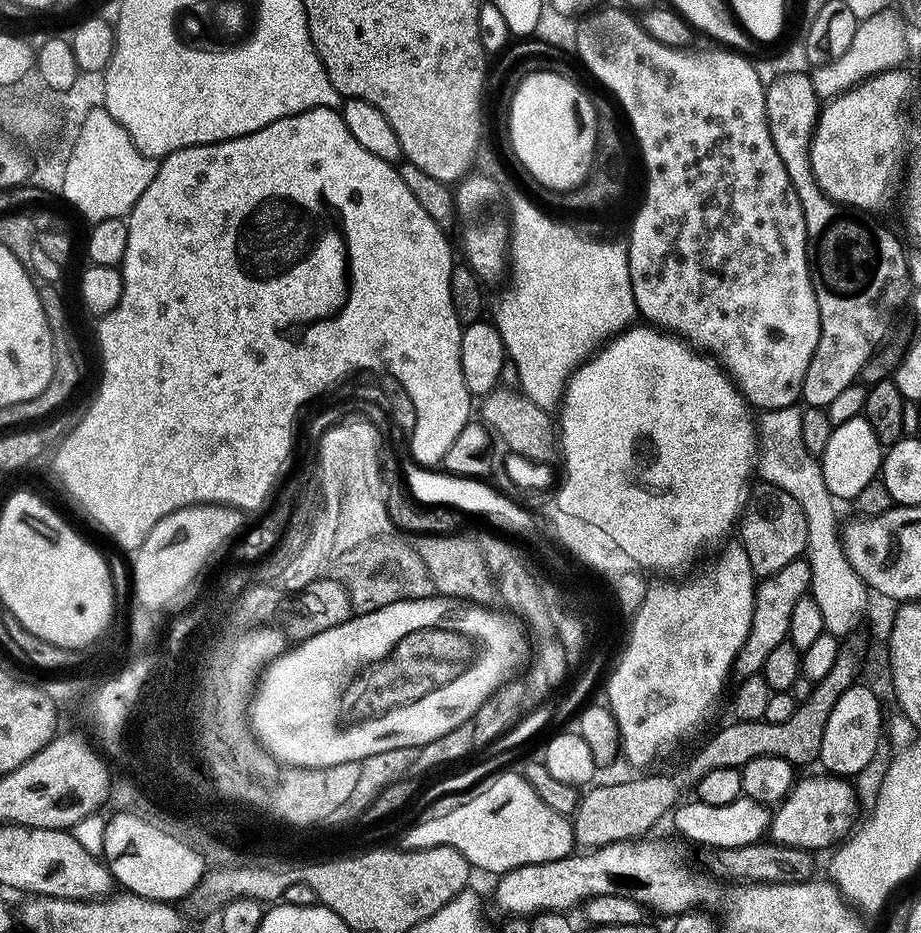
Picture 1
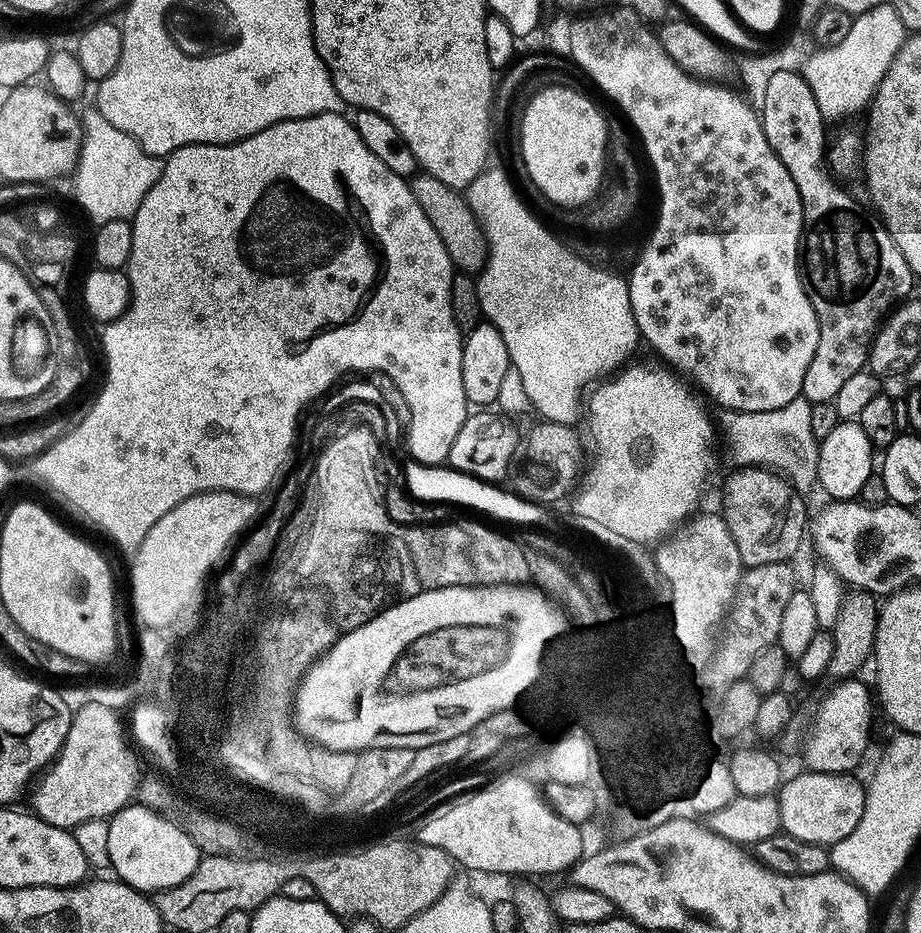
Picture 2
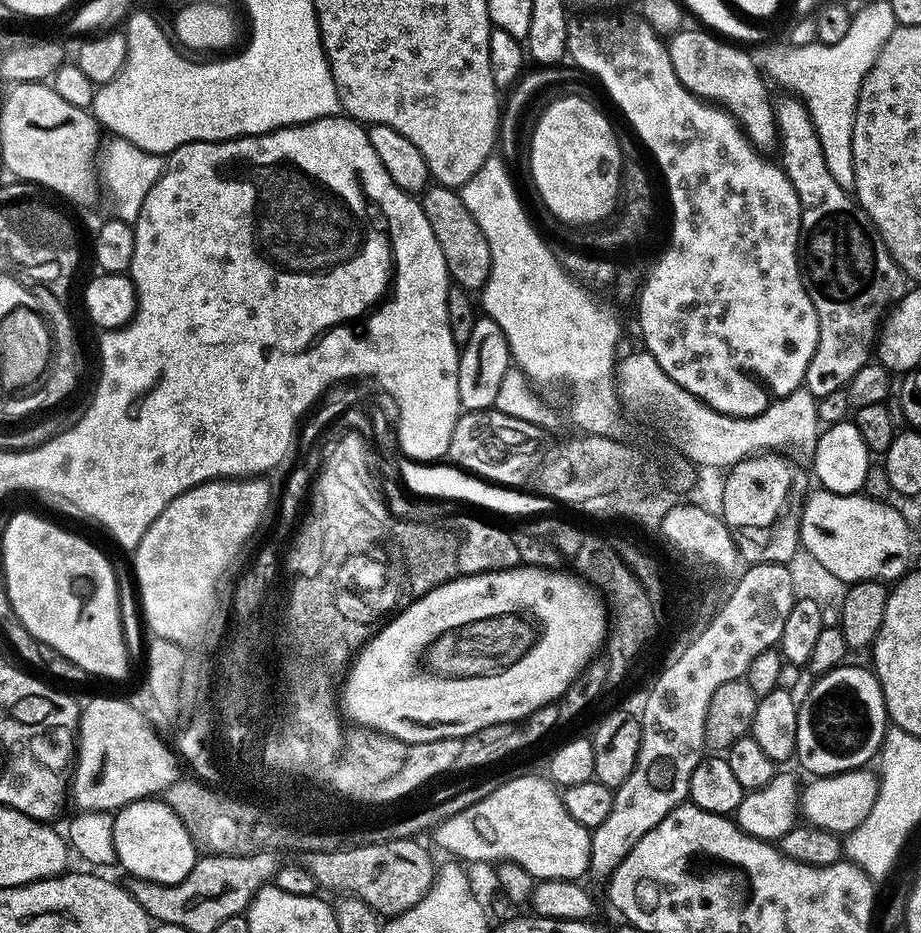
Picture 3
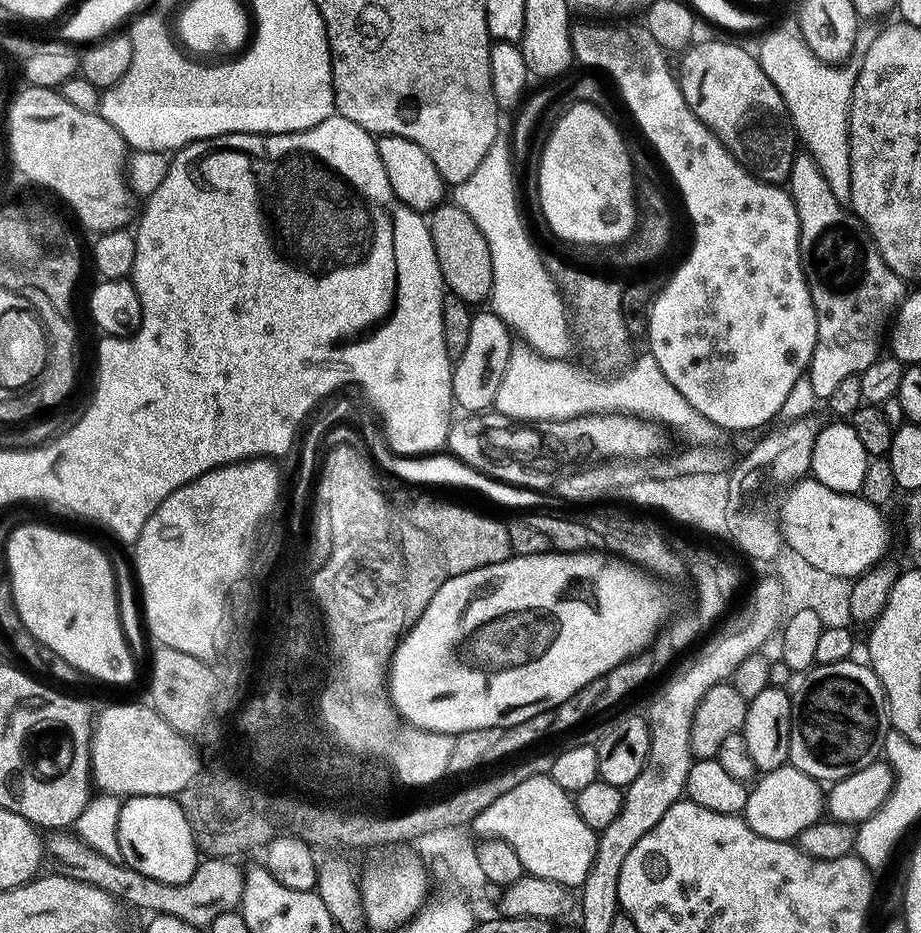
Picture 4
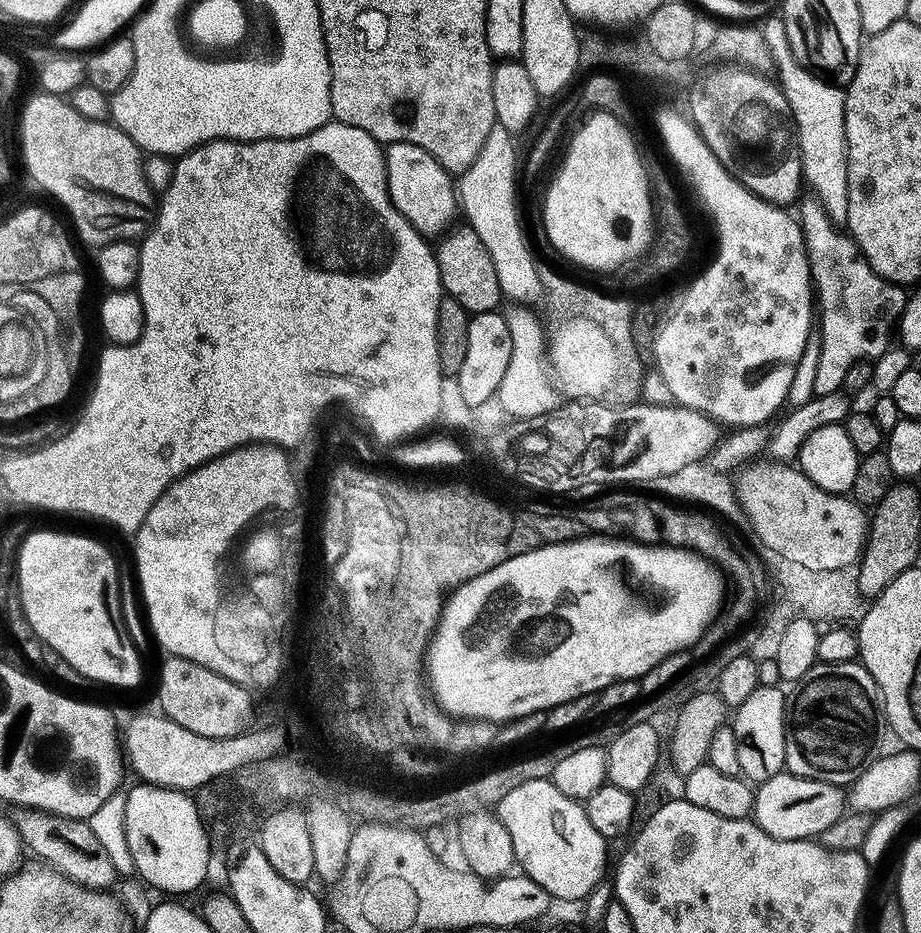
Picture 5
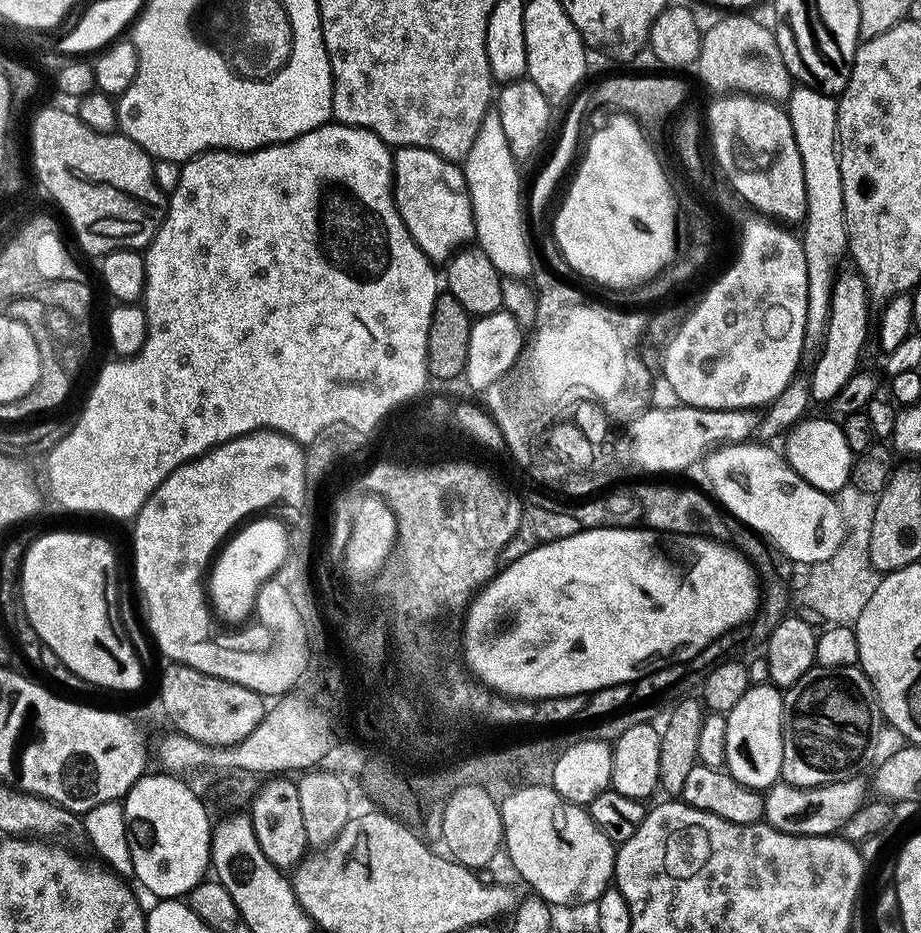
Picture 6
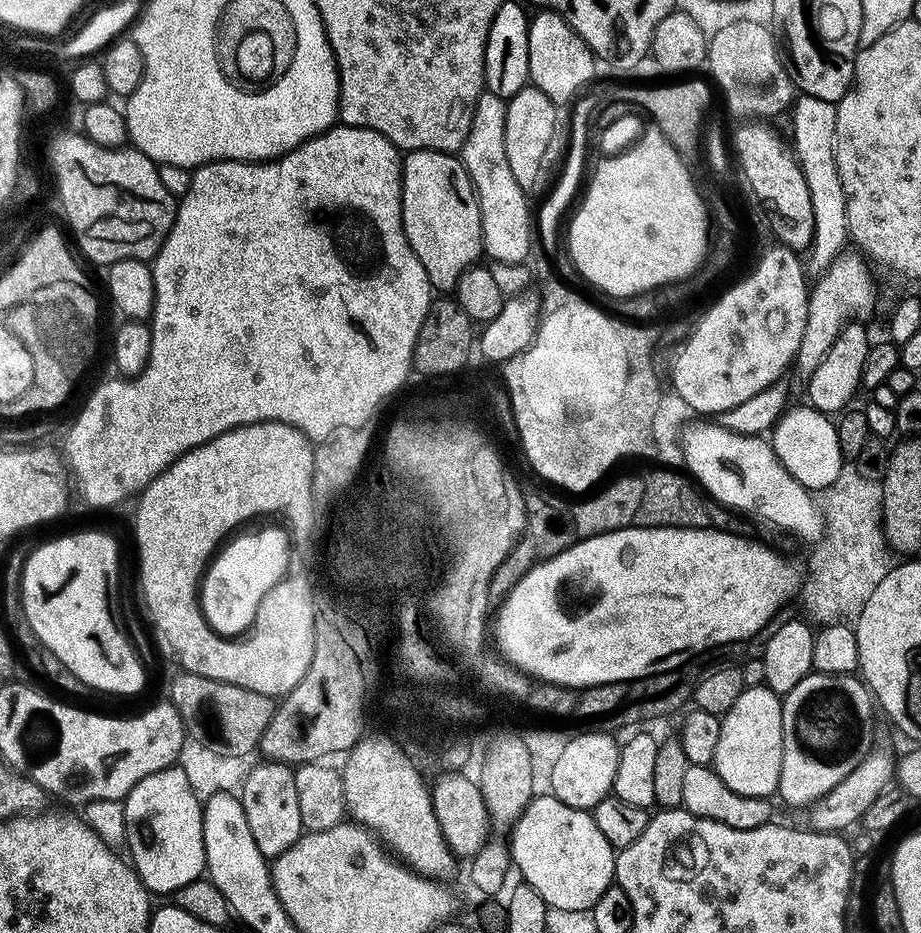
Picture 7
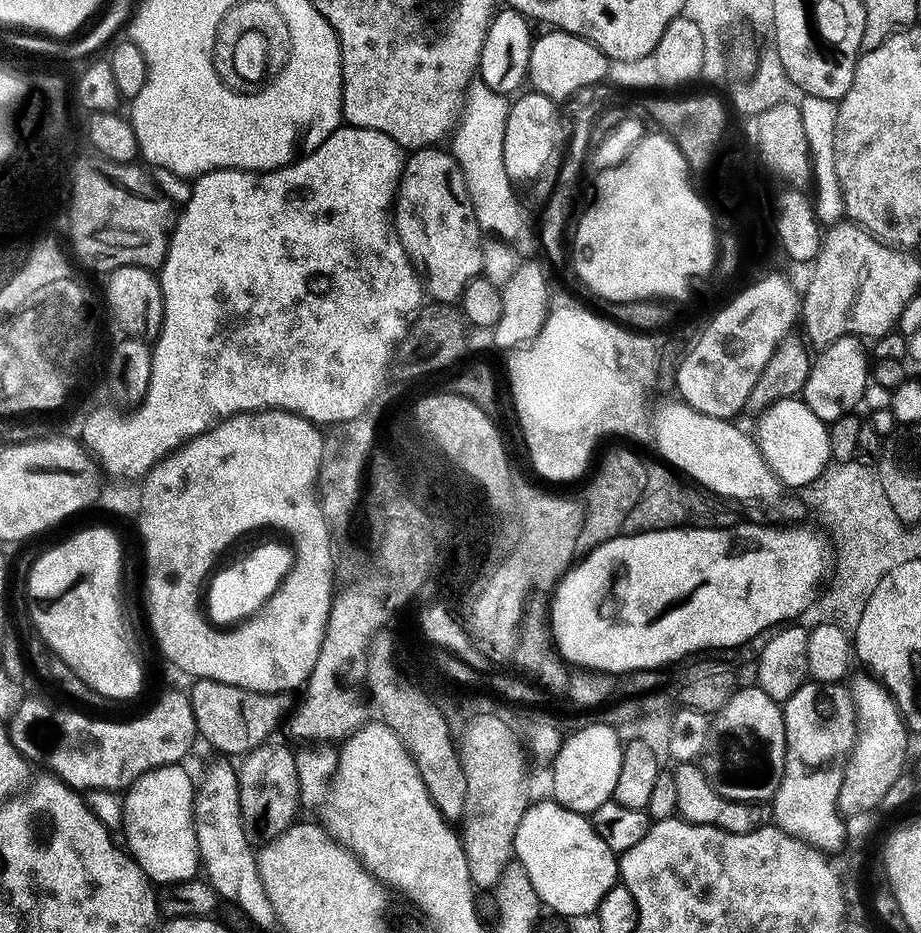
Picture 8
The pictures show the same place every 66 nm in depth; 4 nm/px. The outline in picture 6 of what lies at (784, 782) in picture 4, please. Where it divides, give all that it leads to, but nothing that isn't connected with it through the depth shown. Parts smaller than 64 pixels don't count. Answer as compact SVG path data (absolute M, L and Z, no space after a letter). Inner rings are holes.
M853 778L835 784L823 784L817 788L793 788L790 784L777 782L767 789L764 798L764 820L770 827L795 836L831 836L839 833L847 819L854 814L854 810L858 810L866 802L866 795L864 796L864 786L866 790L866 784L865 781L864 784L862 781L863 779Z

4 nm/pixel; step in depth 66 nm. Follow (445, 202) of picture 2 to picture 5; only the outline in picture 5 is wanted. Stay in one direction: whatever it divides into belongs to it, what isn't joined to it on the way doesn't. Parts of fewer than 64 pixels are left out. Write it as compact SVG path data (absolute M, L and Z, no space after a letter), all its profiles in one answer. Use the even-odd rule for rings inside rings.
M467 226L453 227L439 237L434 251L443 295L454 298L454 302L458 302L458 306L465 308L469 314L495 312L501 307L498 270L494 270L490 250L486 250L486 245L482 243L482 238L478 238L475 230Z

